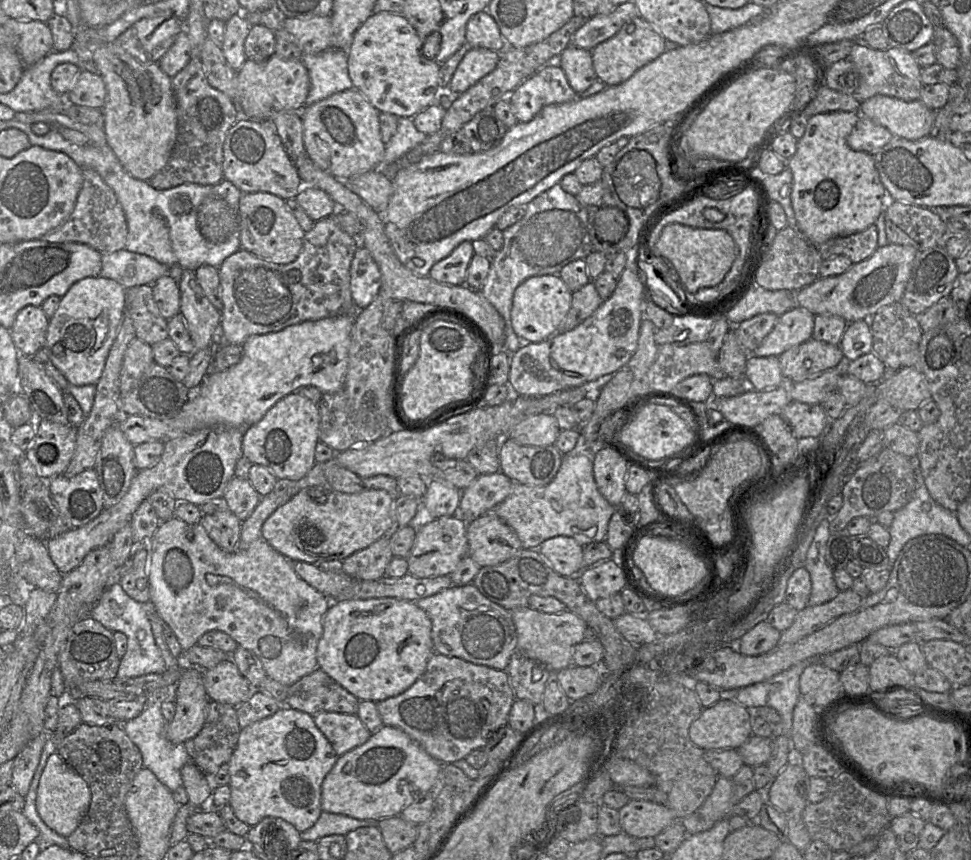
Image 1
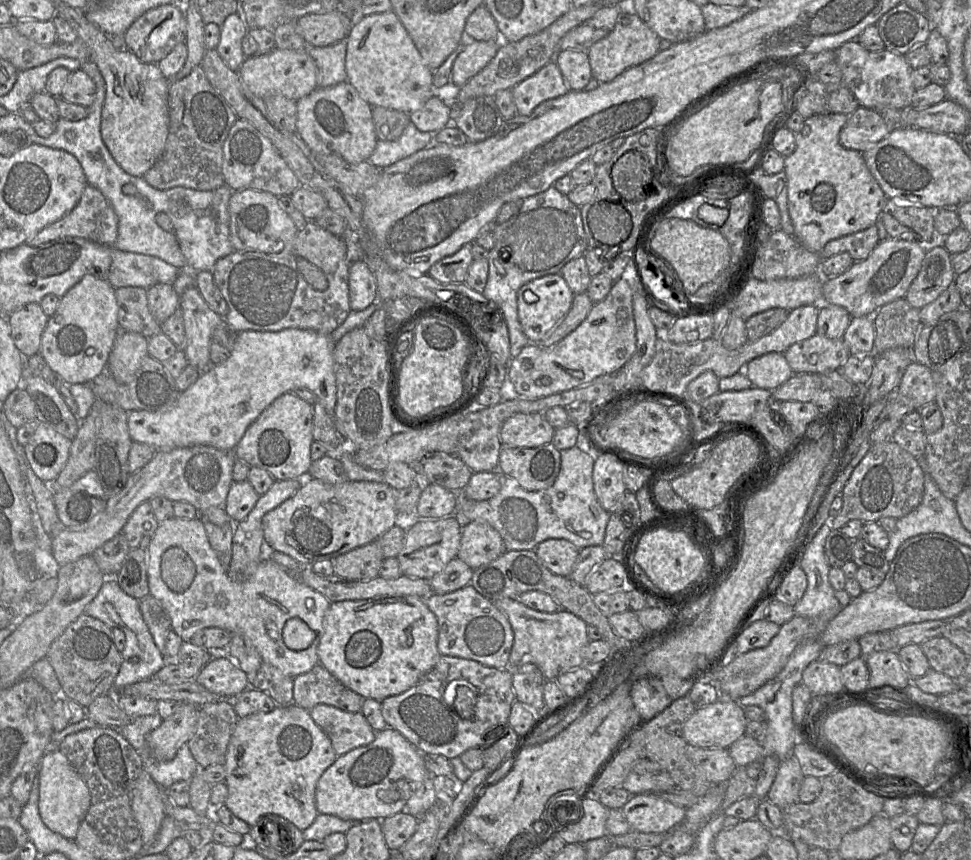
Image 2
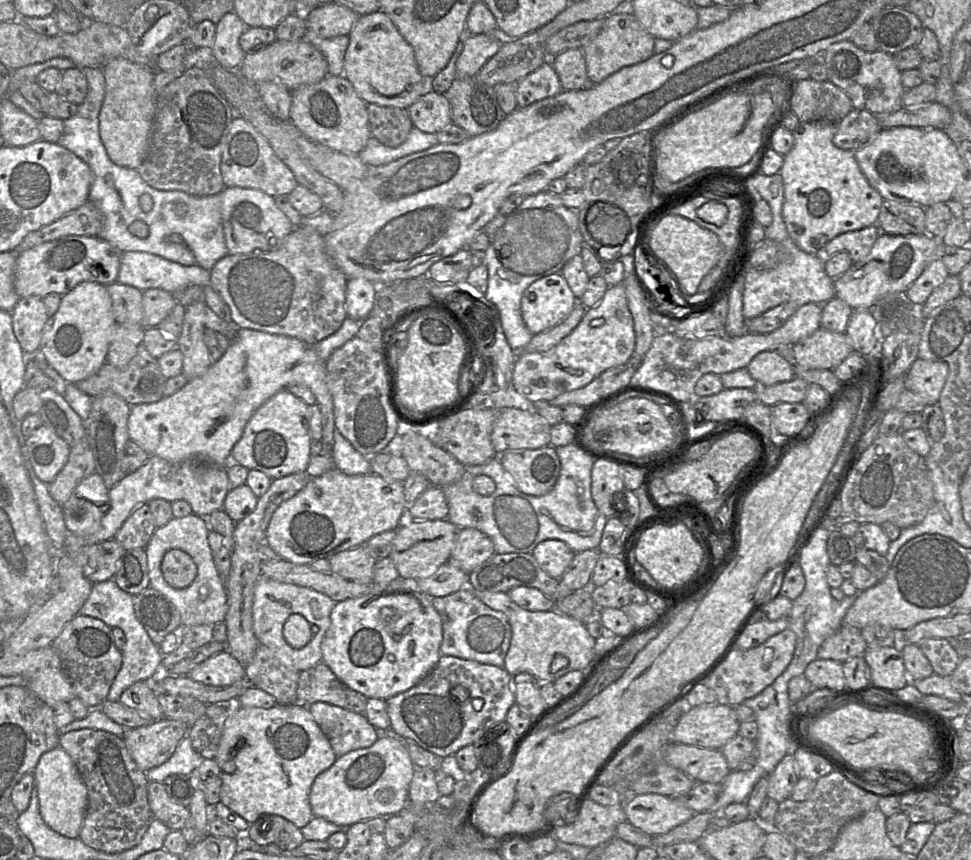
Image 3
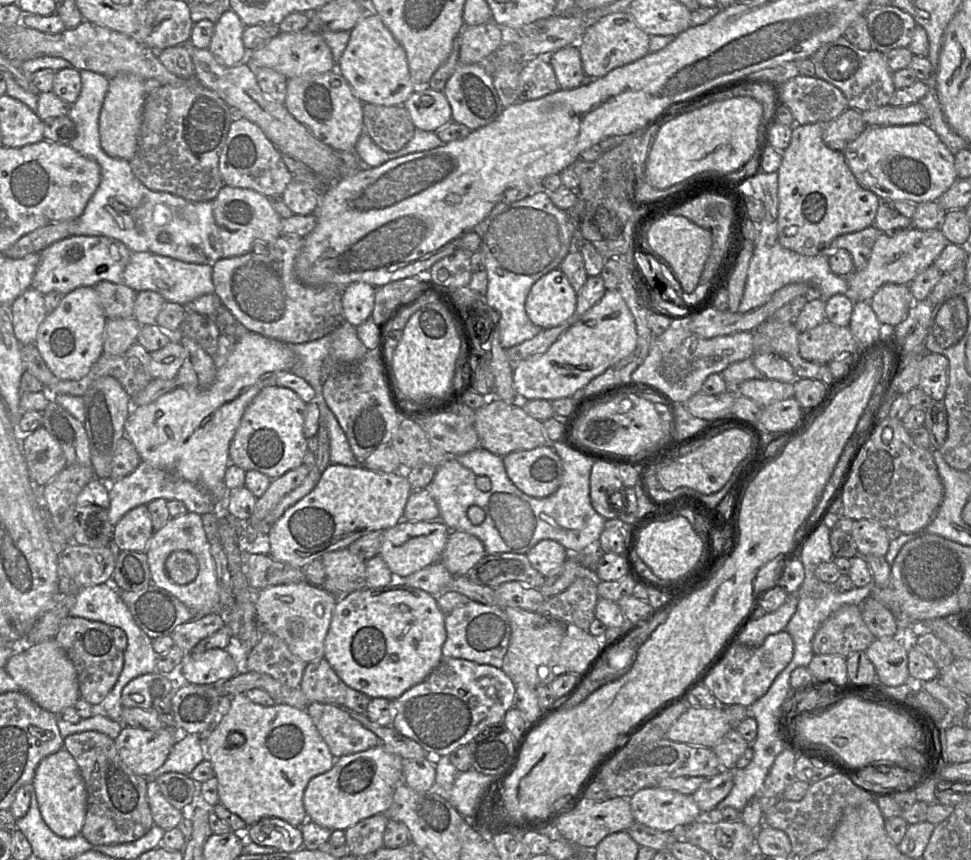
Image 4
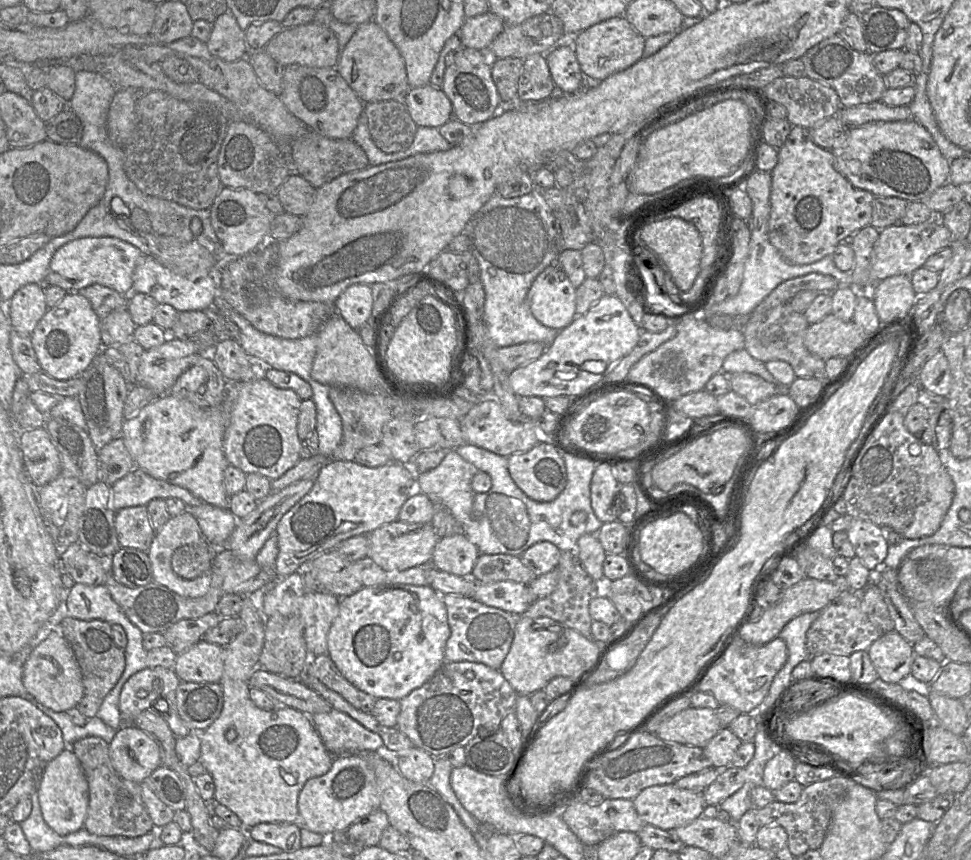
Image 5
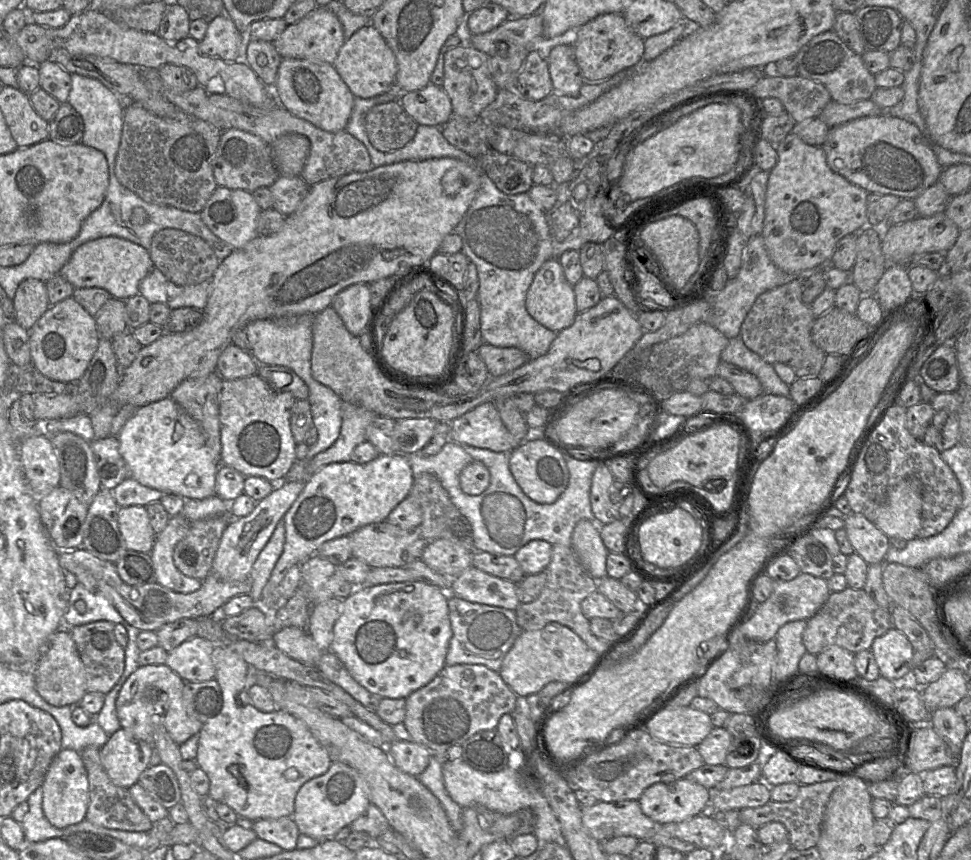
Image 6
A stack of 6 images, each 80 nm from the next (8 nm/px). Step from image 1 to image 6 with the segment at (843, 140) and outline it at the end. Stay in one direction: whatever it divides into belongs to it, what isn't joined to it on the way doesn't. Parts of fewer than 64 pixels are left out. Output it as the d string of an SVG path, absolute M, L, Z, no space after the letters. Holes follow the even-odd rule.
M790 132L775 148L778 162L769 172L762 236L770 259L779 269L789 275L806 275L821 264L829 263L838 241L859 232L867 222L868 192L834 172L827 164L822 146L805 143L794 132Z

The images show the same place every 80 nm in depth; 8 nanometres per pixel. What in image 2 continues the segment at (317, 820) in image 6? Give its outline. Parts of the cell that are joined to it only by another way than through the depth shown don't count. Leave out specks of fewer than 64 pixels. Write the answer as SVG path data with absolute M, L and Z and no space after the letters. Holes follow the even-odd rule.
M386 727L377 732L375 740L355 748L342 756L321 775L316 785L316 807L320 814L337 816L344 820L383 820L404 810L406 803L419 786L432 776L425 766L424 754L402 734Z

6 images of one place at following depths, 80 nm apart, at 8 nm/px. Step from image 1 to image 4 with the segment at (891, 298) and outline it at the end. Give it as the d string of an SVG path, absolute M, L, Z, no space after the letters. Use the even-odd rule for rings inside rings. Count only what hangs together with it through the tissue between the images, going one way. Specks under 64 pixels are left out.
M910 227L897 231L881 232L870 253L867 265L848 275L849 295L853 301L869 301L876 291L886 283L909 284L918 274L933 264L948 244L941 229L921 230Z

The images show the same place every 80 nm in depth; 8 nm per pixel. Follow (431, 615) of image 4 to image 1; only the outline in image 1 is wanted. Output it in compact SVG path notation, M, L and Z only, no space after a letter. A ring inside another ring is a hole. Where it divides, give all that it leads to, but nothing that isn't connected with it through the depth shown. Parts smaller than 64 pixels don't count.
M392 597L332 601L323 618L323 633L317 645L318 668L360 701L378 703L403 693L425 672L428 660L436 653L431 629L429 616L413 601Z

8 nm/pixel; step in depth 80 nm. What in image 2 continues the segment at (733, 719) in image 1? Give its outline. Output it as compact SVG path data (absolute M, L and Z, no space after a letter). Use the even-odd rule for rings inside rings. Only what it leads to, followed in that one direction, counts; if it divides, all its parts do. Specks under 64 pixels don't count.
M720 697L712 704L697 707L685 722L682 735L687 744L695 747L728 749L735 741L745 735L747 722L743 707L738 701Z

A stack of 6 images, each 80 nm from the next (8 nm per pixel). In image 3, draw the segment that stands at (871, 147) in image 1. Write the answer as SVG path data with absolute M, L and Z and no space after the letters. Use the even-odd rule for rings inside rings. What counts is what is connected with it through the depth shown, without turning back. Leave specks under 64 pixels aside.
M853 108L838 123L833 143L841 149L857 151L868 145L881 129L875 114Z

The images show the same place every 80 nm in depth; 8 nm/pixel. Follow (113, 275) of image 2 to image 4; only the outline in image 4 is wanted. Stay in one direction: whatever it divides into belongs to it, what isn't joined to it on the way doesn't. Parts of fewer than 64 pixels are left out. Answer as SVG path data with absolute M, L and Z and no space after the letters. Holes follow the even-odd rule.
M149 252L132 253L123 272L123 284L136 292L150 290L160 294L166 301L185 305L200 296L213 293L212 269L211 263L191 264Z

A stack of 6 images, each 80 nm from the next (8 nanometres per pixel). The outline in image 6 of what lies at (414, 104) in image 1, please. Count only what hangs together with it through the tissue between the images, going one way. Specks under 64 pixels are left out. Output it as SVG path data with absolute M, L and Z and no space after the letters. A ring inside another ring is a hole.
M371 23L358 29L344 42L332 65L355 97L368 99L396 89L396 57Z

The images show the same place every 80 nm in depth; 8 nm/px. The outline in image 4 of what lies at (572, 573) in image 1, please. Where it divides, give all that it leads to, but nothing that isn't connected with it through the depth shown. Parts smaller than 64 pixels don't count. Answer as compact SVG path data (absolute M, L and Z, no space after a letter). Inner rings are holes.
M543 539L532 547L526 556L534 569L548 577L563 565L570 553L557 541Z

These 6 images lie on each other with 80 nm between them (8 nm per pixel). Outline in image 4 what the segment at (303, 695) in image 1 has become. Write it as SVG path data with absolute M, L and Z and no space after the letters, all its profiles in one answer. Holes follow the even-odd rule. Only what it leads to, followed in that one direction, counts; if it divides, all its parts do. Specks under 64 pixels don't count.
M324 657L306 665L300 689L310 703L337 705L360 714L366 713L371 701L364 693L347 686Z

